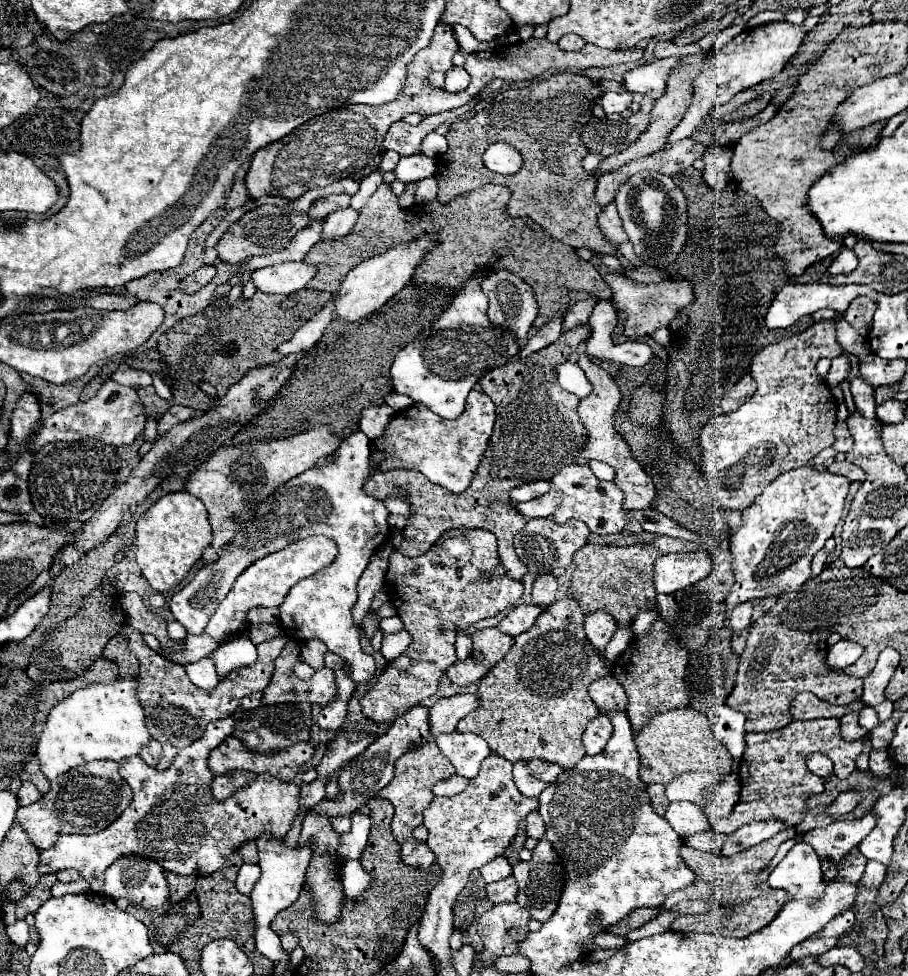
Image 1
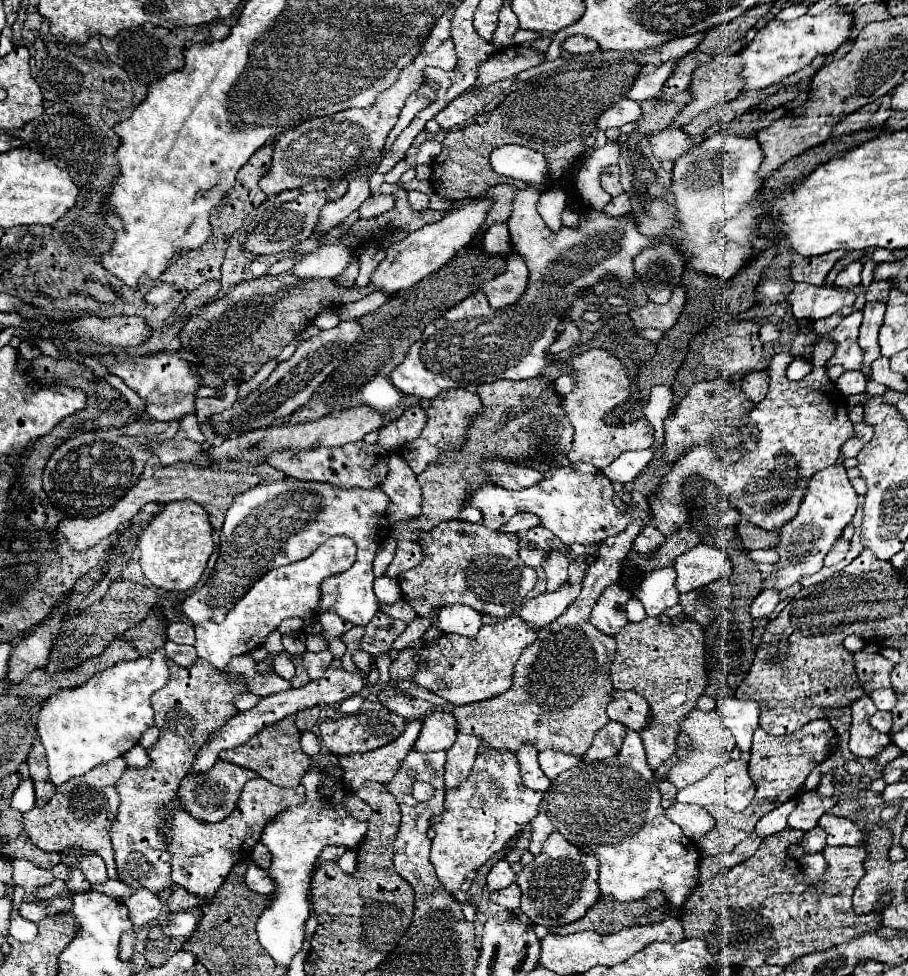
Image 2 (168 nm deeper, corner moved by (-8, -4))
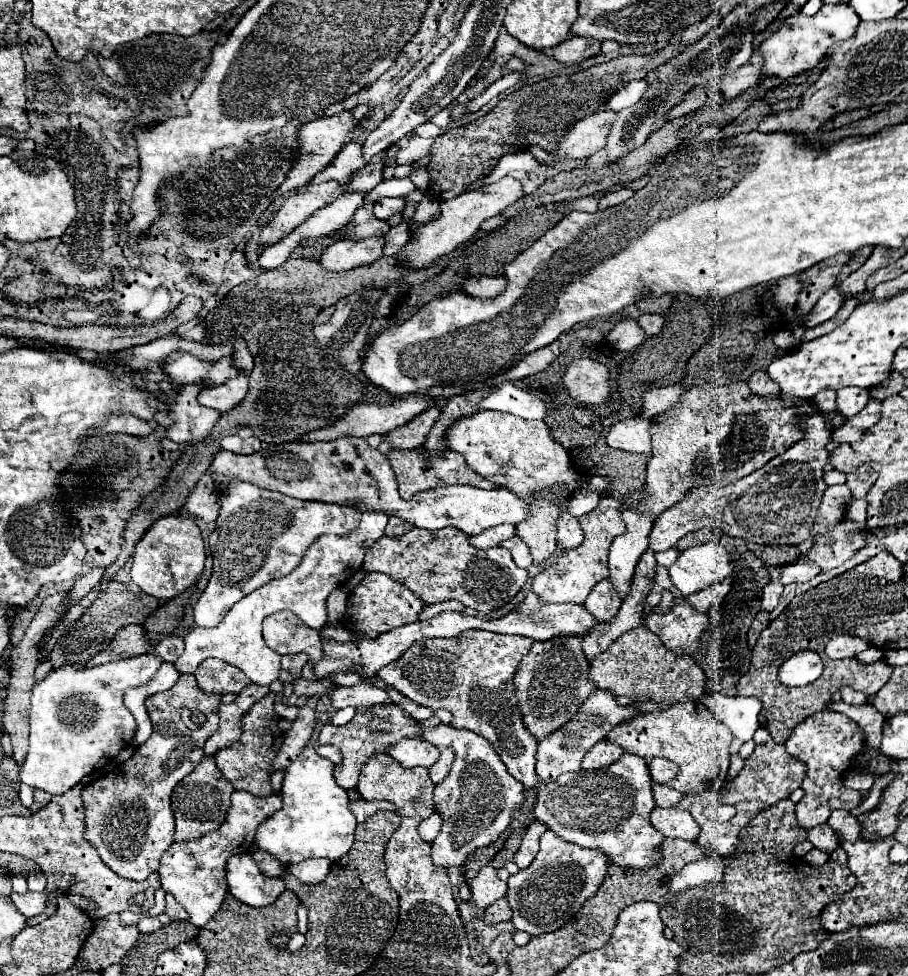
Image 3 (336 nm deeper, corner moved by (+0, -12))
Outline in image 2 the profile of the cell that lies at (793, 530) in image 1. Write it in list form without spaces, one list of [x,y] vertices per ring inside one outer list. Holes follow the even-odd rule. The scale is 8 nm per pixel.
[[[835,464],[815,472],[809,478],[797,514],[793,516],[791,522],[787,522],[777,530],[773,550],[781,556],[781,560],[775,564],[777,570],[761,582],[761,590],[767,588],[783,590],[787,586],[793,586],[795,582],[801,582],[807,576],[817,574],[823,568],[823,558],[827,556],[831,546],[839,540],[841,530],[851,522],[855,510],[857,510],[857,492],[849,482],[843,464]]]

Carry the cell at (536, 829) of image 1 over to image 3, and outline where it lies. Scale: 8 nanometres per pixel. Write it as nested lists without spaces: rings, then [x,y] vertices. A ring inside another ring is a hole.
[[[533,822],[527,828],[527,834],[523,836],[523,842],[521,842],[521,846],[519,846],[519,850],[517,850],[515,858],[513,858],[519,868],[527,868],[533,862],[533,856],[539,850],[539,838],[541,838],[541,834],[545,830],[547,830],[547,826],[541,824],[541,822]]]

